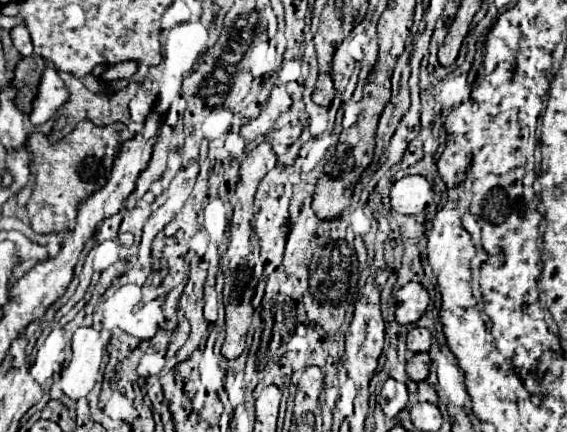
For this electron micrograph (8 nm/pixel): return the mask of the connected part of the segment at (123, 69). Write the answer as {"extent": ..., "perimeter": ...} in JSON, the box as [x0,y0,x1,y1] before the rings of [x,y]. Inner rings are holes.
{"extent":[103,61,139,81],"perimeter":[[[127,61],[127,63],[119,63],[119,65],[109,66],[103,73],[104,81],[115,81],[115,79],[129,79],[135,71],[139,69],[139,63],[135,61]]]}

